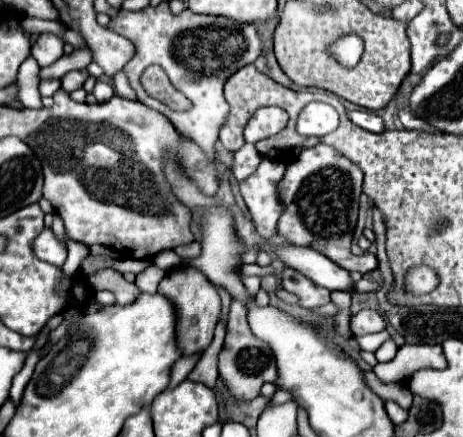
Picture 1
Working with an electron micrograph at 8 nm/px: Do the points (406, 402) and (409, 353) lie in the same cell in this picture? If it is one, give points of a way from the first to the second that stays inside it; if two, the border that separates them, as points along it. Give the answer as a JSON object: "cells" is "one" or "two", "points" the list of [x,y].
{"cells":"two","points":[[373,370],[374,374],[378,376],[378,380],[381,383],[389,384],[406,382]]}

